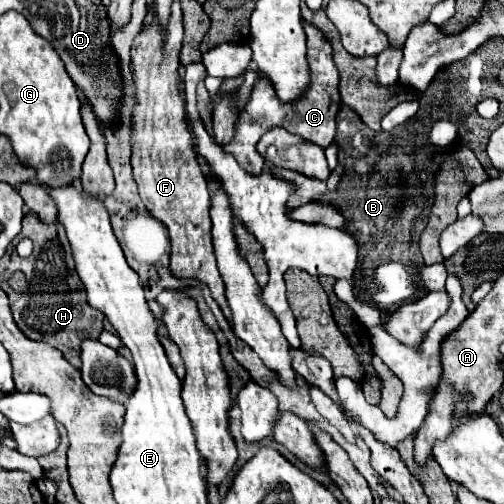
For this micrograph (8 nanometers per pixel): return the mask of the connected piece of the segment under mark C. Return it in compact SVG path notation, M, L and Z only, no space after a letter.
M303 21L303 29L307 35L307 61L309 61L311 83L307 85L305 93L299 97L301 101L283 103L277 97L269 77L261 75L259 81L253 85L249 101L237 113L233 141L223 145L223 149L227 153L231 153L235 157L235 161L251 175L259 175L263 171L265 160L259 155L255 146L257 141L273 127L283 127L289 133L299 135L305 141L311 141L319 147L329 147L335 137L335 115L341 107L341 97L339 97L339 89L337 89L339 87L339 71L333 61L333 47L309 21Z

